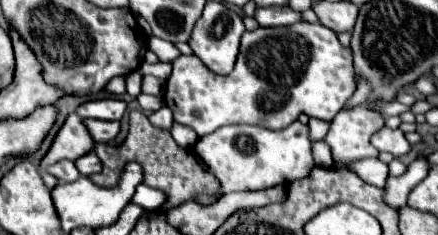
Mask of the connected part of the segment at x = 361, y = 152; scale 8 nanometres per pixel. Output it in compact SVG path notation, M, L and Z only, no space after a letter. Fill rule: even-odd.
M363 106L353 110L341 110L323 138L331 148L333 168L349 170L353 162L363 158L377 158L377 150L371 146L371 136L383 128L383 116Z

